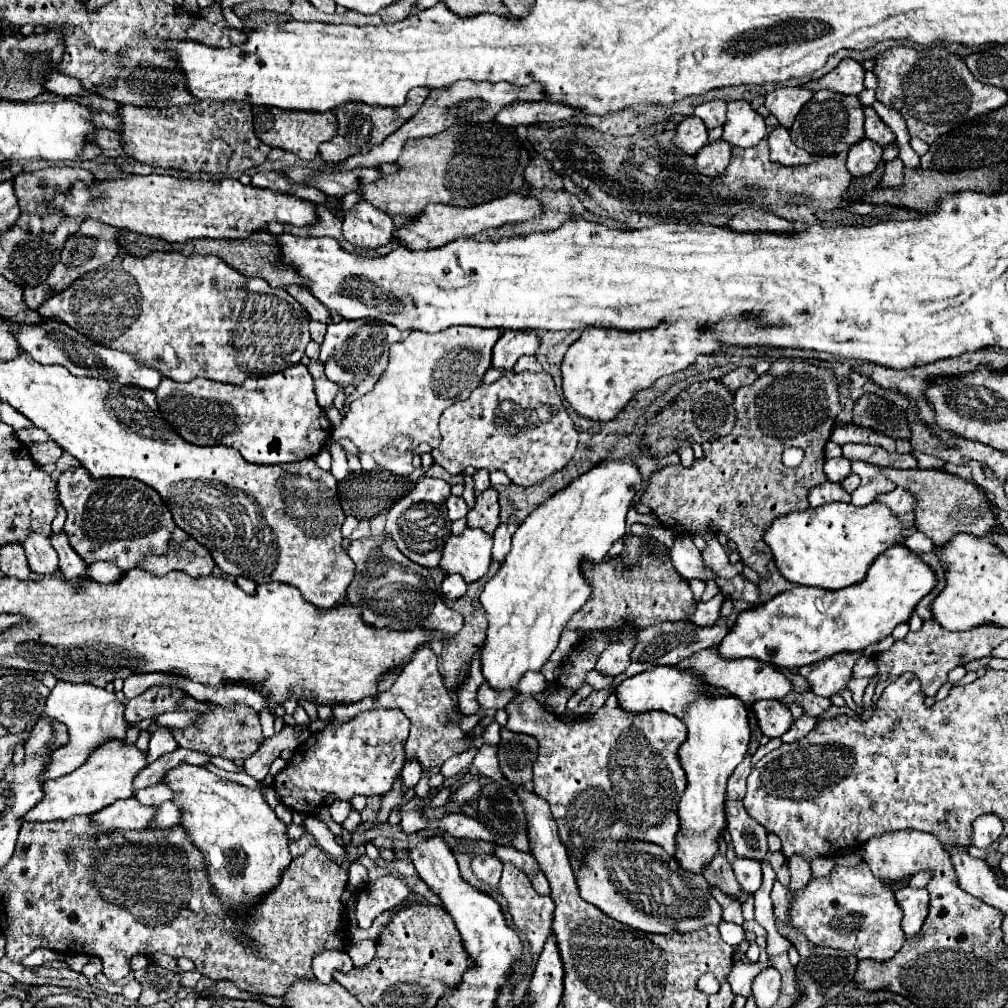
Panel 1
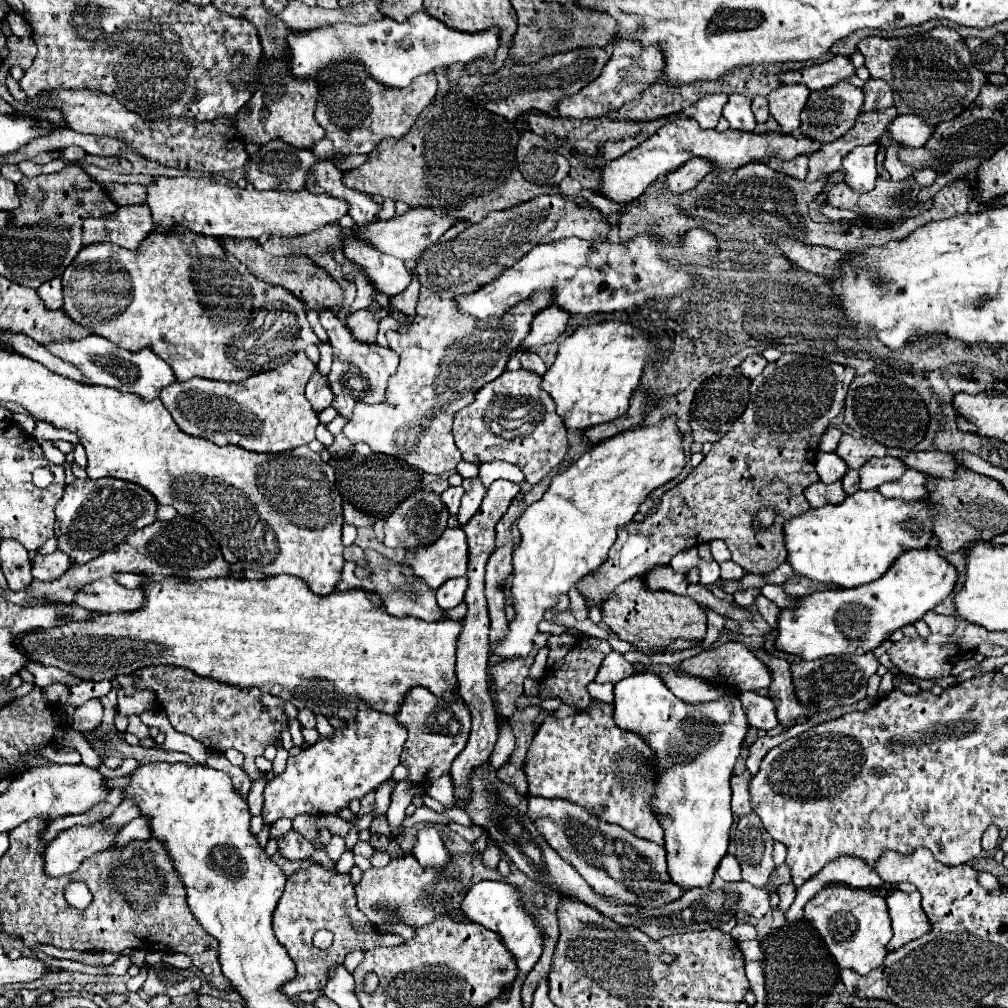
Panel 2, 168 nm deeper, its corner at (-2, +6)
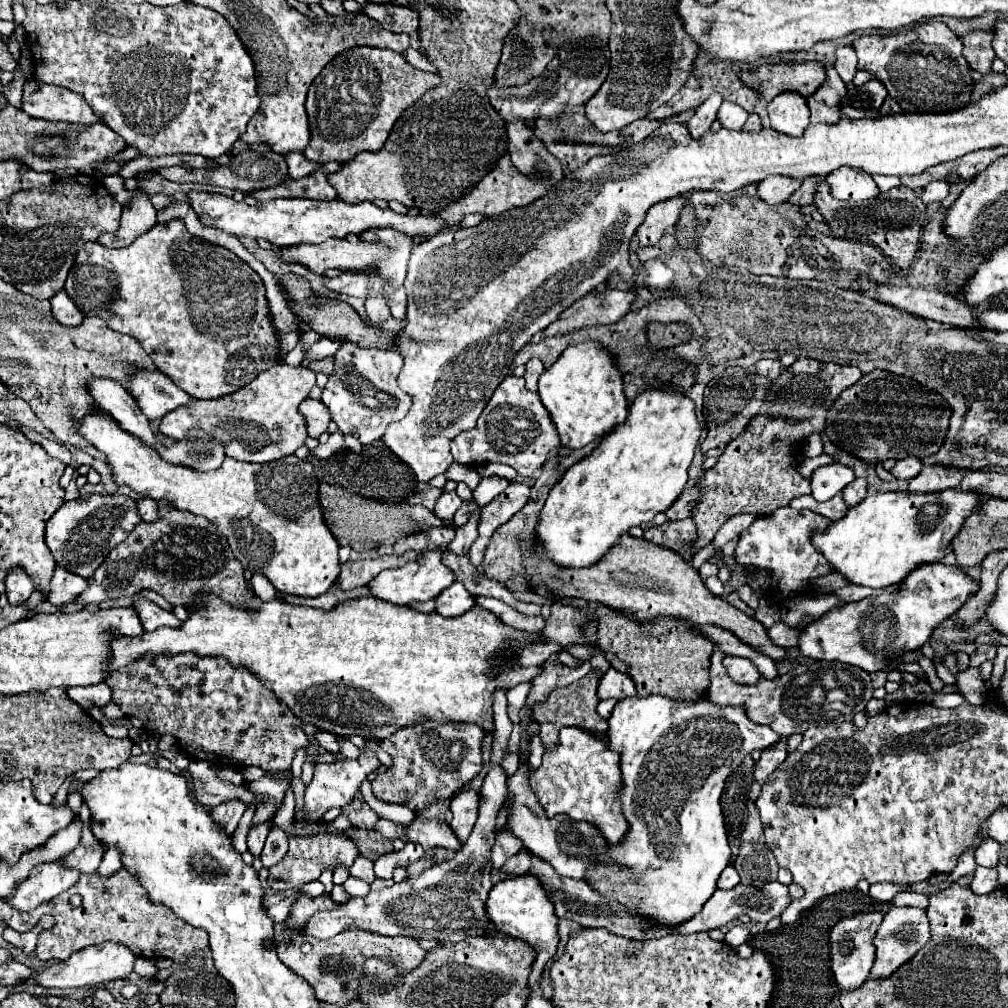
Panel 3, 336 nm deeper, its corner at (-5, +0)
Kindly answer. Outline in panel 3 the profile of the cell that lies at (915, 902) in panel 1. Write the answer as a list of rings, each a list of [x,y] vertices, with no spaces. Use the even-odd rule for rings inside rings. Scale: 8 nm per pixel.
[[[890,908],[876,930],[876,938],[872,940],[876,946],[876,960],[870,970],[868,980],[884,980],[890,978],[902,964],[906,964],[920,948],[930,940],[930,924],[926,912],[920,908]]]

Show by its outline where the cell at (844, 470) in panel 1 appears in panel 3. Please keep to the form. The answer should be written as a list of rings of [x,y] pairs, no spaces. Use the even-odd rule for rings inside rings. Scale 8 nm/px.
[[[832,462],[826,466],[820,466],[812,472],[810,476],[810,486],[812,486],[812,496],[818,502],[826,502],[830,498],[834,498],[838,492],[842,492],[852,480],[854,480],[854,472],[852,468]]]

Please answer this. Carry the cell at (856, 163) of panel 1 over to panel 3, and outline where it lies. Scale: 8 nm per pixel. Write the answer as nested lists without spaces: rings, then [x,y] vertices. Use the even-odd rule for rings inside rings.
[[[838,168],[832,174],[826,176],[826,182],[830,186],[830,194],[838,200],[870,200],[880,194],[876,182],[870,174],[864,174],[860,170],[852,168]]]

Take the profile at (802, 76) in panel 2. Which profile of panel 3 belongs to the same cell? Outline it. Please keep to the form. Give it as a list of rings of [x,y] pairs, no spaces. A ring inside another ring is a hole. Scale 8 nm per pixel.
[[[756,62],[756,70],[742,70],[740,80],[768,102],[782,92],[798,92],[808,98],[824,82],[822,62]]]

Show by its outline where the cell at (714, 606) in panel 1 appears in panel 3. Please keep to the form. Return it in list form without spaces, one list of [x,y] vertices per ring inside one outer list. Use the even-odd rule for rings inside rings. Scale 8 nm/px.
[[[714,648],[712,654],[712,686],[708,690],[708,700],[714,704],[724,706],[744,706],[750,720],[758,724],[770,726],[774,732],[782,736],[802,734],[812,726],[824,726],[828,722],[850,722],[860,710],[866,708],[866,704],[872,698],[872,684],[870,674],[862,668],[856,668],[852,664],[842,662],[820,662],[810,660],[808,664],[802,664],[794,668],[788,674],[780,674],[772,680],[760,678],[754,686],[736,684],[726,668],[722,666],[722,654]]]

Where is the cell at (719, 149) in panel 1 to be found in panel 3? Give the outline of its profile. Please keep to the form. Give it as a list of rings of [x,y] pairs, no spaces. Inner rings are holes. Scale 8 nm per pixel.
[[[676,196],[676,198],[668,200],[668,202],[660,202],[660,204],[652,206],[646,212],[646,220],[642,222],[642,226],[636,232],[638,246],[644,248],[644,246],[658,244],[658,240],[662,238],[666,228],[676,224],[678,214],[682,210],[682,204],[684,204],[684,196]]]

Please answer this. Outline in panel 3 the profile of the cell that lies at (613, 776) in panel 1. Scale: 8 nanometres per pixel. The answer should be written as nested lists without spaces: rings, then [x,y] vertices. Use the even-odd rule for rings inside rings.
[[[564,728],[560,730],[560,746],[556,746],[556,750],[546,750],[542,766],[530,774],[530,788],[546,816],[568,814],[572,820],[584,820],[594,824],[608,842],[618,844],[620,836],[628,830],[616,798],[622,782],[618,762],[618,754],[608,750],[606,740],[598,740],[586,730]]]

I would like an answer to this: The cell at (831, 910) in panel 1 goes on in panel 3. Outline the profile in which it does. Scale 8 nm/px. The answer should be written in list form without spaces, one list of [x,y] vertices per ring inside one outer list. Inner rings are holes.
[[[868,912],[864,916],[856,916],[854,924],[848,920],[844,922],[846,924],[836,924],[830,932],[830,968],[834,974],[834,982],[840,990],[856,990],[866,982],[872,962],[876,958],[876,948],[872,946],[872,938],[876,926],[880,926],[882,922],[882,914]]]

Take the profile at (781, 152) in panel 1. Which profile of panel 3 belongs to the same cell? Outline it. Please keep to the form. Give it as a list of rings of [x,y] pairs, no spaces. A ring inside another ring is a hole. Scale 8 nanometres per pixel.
[[[772,176],[758,184],[758,198],[764,200],[766,204],[780,204],[780,202],[786,202],[788,196],[798,188],[800,188],[800,182],[792,178]]]

